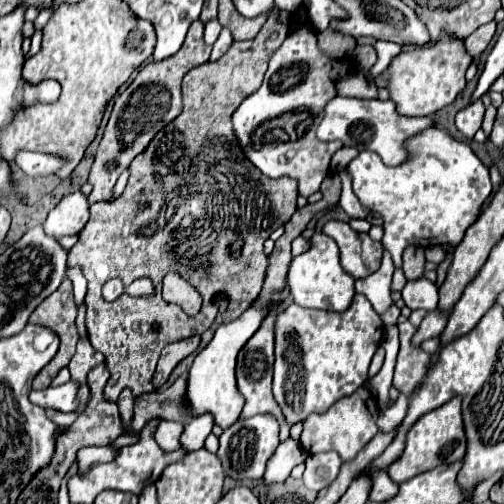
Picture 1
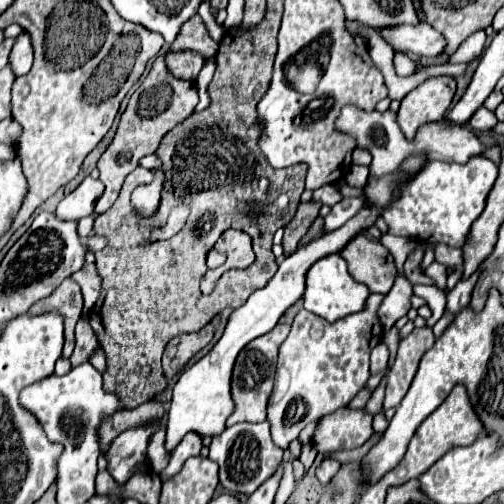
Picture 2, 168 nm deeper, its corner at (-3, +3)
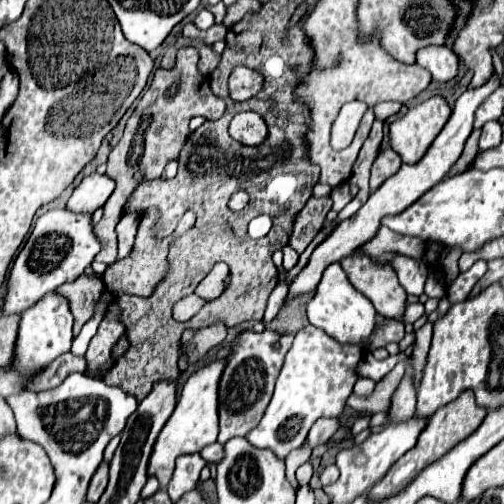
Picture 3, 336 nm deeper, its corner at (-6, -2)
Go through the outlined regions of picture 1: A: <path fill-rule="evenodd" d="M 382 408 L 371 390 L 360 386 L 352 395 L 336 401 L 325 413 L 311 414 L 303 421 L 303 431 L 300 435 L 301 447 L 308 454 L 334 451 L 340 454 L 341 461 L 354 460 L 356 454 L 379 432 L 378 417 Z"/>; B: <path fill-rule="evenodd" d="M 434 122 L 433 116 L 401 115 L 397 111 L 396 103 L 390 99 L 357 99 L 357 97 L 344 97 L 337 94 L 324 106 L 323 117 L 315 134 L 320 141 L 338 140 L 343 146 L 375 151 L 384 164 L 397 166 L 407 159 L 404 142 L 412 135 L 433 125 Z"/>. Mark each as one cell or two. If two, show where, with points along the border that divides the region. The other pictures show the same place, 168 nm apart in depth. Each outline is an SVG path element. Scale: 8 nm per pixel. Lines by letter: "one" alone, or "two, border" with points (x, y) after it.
A: one
B: one

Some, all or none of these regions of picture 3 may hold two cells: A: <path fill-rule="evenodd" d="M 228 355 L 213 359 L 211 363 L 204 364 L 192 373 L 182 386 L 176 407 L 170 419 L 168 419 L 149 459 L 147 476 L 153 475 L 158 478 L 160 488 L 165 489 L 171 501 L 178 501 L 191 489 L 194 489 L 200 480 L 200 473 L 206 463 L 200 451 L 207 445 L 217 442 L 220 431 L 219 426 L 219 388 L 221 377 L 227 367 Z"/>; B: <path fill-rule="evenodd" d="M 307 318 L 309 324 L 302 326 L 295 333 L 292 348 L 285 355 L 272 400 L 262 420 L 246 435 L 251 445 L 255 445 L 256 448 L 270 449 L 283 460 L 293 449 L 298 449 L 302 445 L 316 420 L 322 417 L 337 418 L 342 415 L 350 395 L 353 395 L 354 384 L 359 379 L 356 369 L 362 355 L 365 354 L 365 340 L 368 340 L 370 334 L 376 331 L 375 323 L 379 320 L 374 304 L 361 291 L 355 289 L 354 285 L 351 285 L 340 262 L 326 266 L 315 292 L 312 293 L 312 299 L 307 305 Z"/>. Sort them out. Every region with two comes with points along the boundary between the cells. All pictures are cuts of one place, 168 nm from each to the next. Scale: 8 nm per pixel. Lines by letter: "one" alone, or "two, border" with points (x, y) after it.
A: two, border (199, 452), (180, 454), (176, 458), (172, 474), (165, 488)
B: two, border (309, 324), (321, 328), (330, 336), (344, 343), (364, 340)

